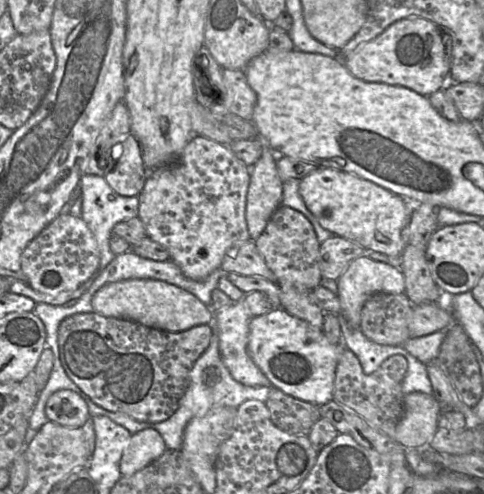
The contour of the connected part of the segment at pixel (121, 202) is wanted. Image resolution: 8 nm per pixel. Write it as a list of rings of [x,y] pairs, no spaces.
[[[83,174],[79,185],[79,195],[82,200],[81,218],[93,233],[100,252],[100,264],[97,272],[85,283],[72,291],[68,300],[78,300],[81,295],[89,289],[93,281],[100,275],[105,267],[114,259],[115,255],[110,249],[109,240],[114,226],[125,220],[138,217],[139,198],[138,196],[121,196],[117,194],[105,181],[104,177],[98,175]]]

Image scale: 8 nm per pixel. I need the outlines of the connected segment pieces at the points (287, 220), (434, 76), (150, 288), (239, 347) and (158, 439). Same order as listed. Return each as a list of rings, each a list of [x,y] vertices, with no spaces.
[[[281,205],[254,242],[267,266],[276,276],[280,307],[312,327],[322,330],[324,312],[308,297],[309,291],[321,285],[323,279],[319,266],[321,244],[310,221],[301,212]]]
[[[403,18],[389,25],[374,39],[360,43],[342,62],[360,80],[403,86],[428,97],[449,81],[450,67],[444,35],[438,25],[425,18]]]
[[[128,279],[101,287],[92,298],[93,311],[107,317],[126,318],[147,327],[181,332],[194,326],[208,324],[209,308],[192,293],[155,279]]]
[[[243,300],[216,310],[219,333],[219,353],[231,376],[246,386],[272,384],[252,360],[248,351],[249,323],[252,315]]]
[[[153,428],[132,434],[129,446],[120,462],[121,475],[133,475],[158,459],[166,450],[162,436]]]

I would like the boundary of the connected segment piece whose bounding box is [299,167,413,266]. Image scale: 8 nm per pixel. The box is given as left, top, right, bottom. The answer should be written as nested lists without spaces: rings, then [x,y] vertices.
[[[319,167],[301,179],[299,193],[308,210],[317,218],[324,229],[336,236],[353,241],[364,250],[385,254],[397,261],[398,266],[398,260],[407,244],[402,238],[402,229],[409,223],[413,202],[354,174],[325,167]]]

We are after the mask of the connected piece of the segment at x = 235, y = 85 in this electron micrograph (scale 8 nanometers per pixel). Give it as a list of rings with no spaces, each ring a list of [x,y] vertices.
[[[223,69],[223,81],[227,89],[226,111],[252,122],[257,95],[250,87],[243,69]]]

